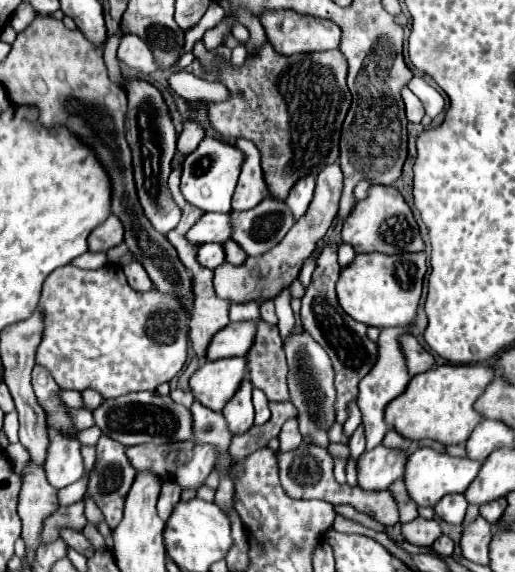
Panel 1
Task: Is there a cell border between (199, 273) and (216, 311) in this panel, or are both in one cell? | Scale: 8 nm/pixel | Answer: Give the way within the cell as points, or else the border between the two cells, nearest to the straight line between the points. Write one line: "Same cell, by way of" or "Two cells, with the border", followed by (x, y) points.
Same cell, by way of (211, 305)

